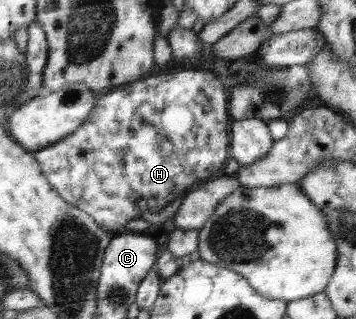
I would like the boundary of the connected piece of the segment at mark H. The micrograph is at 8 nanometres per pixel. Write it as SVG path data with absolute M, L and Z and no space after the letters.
M184 69L174 74L166 72L166 74L149 76L129 85L122 85L105 91L82 127L79 127L75 133L72 133L64 140L59 140L57 143L40 149L34 153L34 158L37 160L40 170L49 181L50 186L57 191L64 201L86 212L91 218L94 218L100 228L106 231L117 230L125 226L131 219L140 219L142 205L148 207L151 212L160 212L187 188L190 188L193 184L196 185L200 180L209 178L225 165L226 161L230 160L232 118L228 113L228 101L229 95L225 93L218 74L211 70Z

